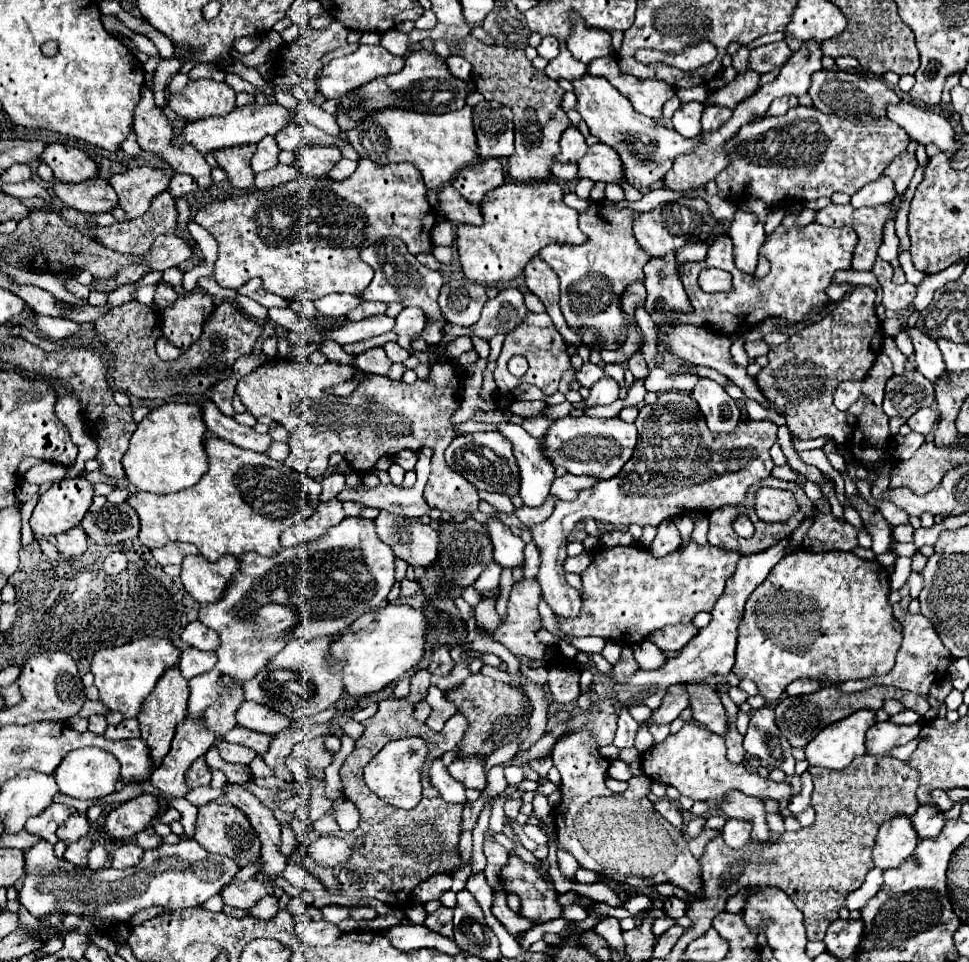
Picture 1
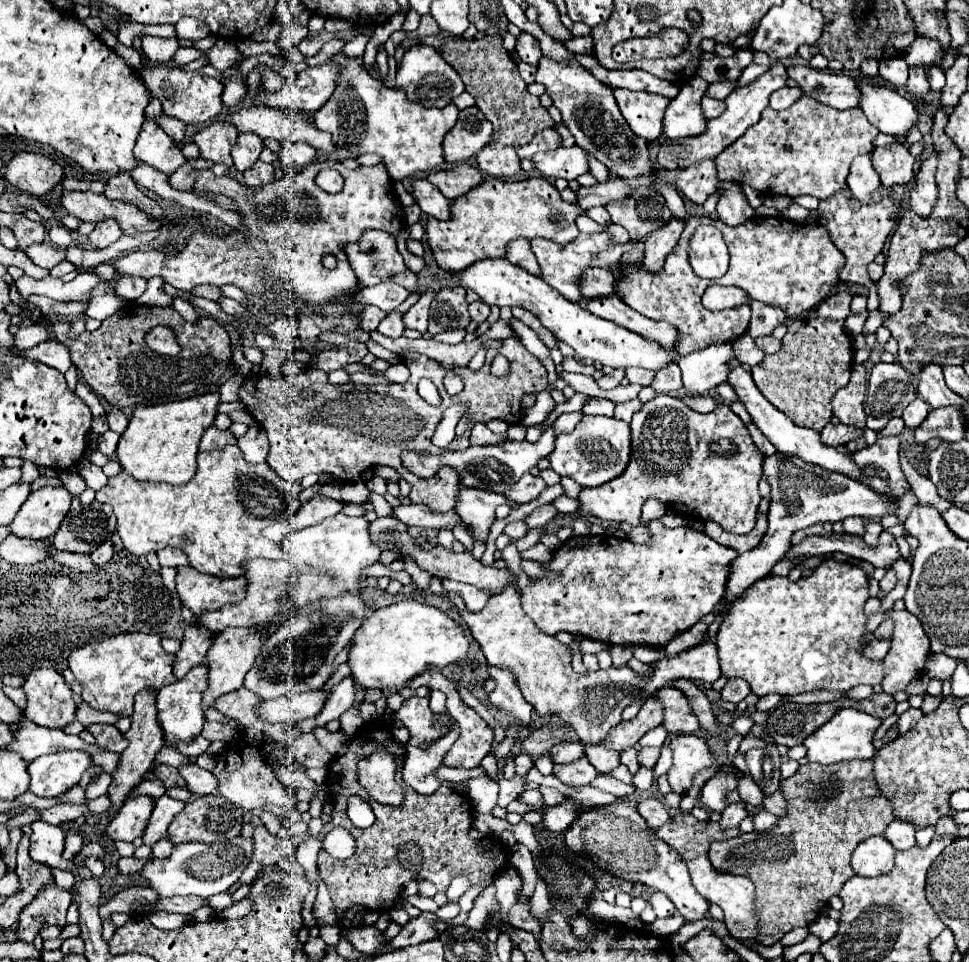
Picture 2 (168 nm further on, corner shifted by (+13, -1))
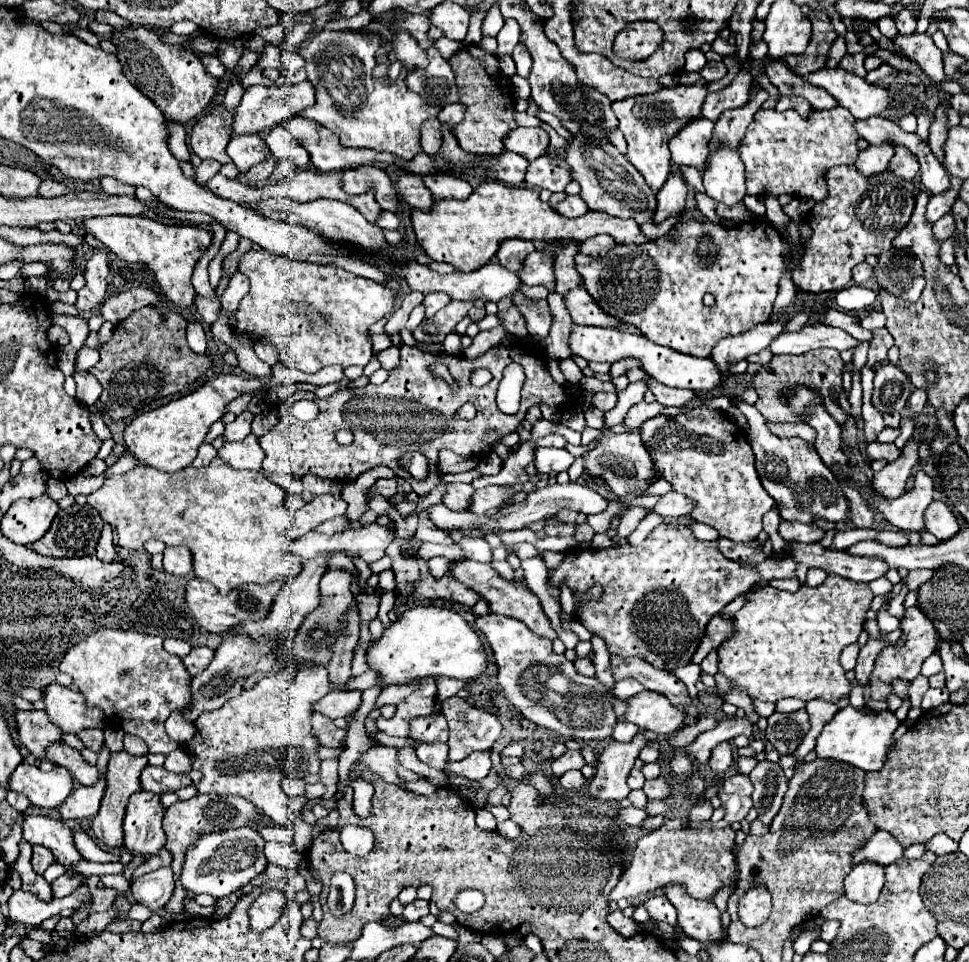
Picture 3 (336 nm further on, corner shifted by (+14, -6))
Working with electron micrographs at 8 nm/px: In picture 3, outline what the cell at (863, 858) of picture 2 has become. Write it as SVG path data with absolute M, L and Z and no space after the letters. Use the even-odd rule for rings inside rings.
M862 861L852 867L852 871L844 879L846 897L858 903L872 903L878 899L884 887L884 867L872 861Z

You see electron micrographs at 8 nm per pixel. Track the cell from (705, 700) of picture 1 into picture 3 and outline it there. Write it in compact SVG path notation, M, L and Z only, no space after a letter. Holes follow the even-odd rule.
M642 691L626 703L626 721L636 723L642 729L650 729L656 735L672 735L686 725L686 715L660 693Z

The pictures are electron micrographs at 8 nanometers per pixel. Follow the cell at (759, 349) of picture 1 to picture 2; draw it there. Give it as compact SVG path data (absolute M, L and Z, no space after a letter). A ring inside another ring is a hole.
M761 336L761 338L757 338L755 340L757 342L757 346L765 352L765 354L775 354L775 352L779 352L781 350L781 340L777 340L777 338L773 338L773 336Z

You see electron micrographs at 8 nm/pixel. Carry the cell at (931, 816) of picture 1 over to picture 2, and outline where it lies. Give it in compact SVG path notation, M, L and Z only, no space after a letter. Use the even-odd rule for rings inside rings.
M893 820L883 832L883 838L887 838L895 850L909 850L915 846L915 826L903 820Z

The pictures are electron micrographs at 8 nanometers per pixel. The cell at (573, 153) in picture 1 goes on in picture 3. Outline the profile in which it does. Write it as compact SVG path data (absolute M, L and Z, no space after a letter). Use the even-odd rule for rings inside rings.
M518 127L504 139L504 147L534 161L548 149L548 133L542 127Z

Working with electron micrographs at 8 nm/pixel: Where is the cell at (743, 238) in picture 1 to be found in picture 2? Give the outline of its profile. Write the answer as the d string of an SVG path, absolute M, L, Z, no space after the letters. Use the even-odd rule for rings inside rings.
M719 182L717 192L719 192L719 204L717 204L719 220L725 222L727 226L741 226L755 216L755 210L749 206L737 182Z

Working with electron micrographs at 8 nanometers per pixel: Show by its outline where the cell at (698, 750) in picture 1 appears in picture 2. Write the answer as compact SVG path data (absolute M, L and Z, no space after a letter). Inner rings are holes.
M681 734L671 738L671 750L673 750L673 766L667 772L669 784L673 792L687 792L693 786L693 776L707 766L721 768L721 762L715 760L711 754L707 742L699 736Z

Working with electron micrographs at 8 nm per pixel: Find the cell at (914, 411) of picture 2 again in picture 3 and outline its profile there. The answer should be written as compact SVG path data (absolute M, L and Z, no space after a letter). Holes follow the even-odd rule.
M914 389L914 393L912 393L910 399L908 399L908 407L910 407L910 411L912 411L914 415L920 415L920 413L924 411L924 407L926 407L926 391Z

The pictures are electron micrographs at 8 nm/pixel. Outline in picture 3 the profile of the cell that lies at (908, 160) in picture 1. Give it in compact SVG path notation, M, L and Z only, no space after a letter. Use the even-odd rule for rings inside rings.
M896 147L894 157L888 163L888 171L892 171L896 177L904 181L912 181L918 175L918 161L906 147Z

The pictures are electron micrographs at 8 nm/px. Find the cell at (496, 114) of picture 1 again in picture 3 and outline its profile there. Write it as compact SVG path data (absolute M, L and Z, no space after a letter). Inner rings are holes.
M430 119L430 123L424 123L422 127L422 149L430 155L430 157L438 157L436 153L440 153L442 147L442 123L438 119Z

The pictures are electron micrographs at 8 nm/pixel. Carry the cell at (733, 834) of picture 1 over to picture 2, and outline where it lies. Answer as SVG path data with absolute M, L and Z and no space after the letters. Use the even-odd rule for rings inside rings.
M737 802L737 804L731 804L723 810L723 818L721 818L721 826L723 828L731 828L731 826L739 826L739 822L747 816L747 810L745 810L745 804L743 802Z

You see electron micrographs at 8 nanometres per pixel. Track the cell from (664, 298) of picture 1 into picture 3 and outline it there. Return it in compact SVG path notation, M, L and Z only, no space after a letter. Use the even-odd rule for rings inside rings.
M670 175L664 187L656 195L658 211L654 213L654 223L662 223L672 215L680 215L686 205L686 185L680 175Z

